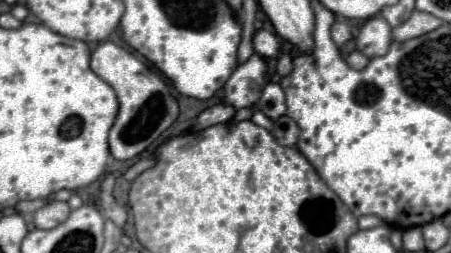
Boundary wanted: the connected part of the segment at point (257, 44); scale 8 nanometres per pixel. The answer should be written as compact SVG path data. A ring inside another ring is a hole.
M260 29L260 31L254 33L252 43L254 43L254 51L258 55L262 55L262 57L280 57L280 39L274 33L270 33L266 29Z

